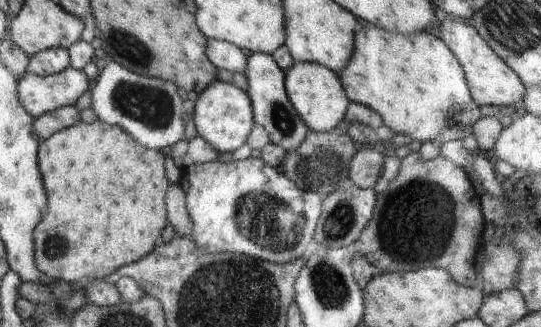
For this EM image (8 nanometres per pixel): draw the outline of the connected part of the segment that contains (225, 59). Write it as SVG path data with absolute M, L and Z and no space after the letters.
M209 39L207 57L218 70L227 70L233 74L244 74L247 66L247 57L243 50L225 40Z

